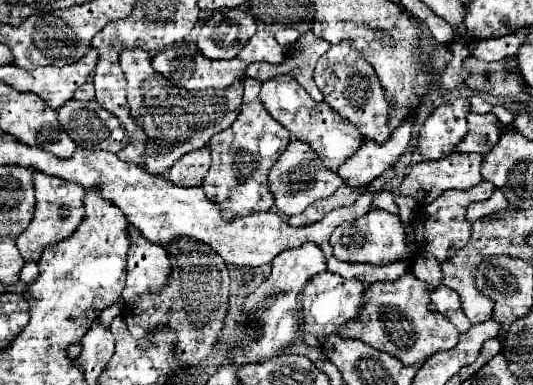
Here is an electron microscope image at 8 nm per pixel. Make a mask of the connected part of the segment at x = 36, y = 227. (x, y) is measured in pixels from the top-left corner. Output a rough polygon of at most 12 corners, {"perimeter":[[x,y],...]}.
{"perimeter":[[33,173],[35,215],[17,237],[25,261],[83,221],[77,183]]}

